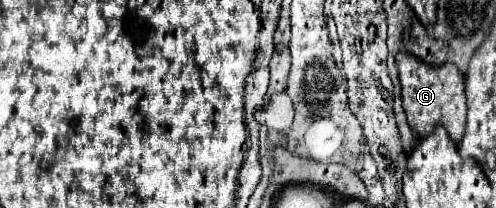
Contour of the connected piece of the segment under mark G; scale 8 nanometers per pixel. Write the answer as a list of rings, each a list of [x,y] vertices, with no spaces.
[[[400,52],[396,56],[396,66],[402,82],[402,106],[410,128],[424,138],[436,126],[444,126],[448,136],[458,144],[464,138],[466,128],[466,94],[464,94],[464,76],[454,64],[444,64],[442,68],[430,68],[414,56]]]

